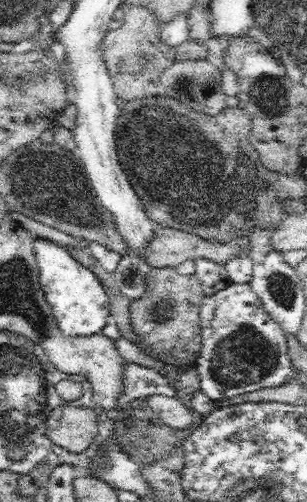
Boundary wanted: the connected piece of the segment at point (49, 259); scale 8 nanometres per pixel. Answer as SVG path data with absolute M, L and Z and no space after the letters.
M37 238L33 249L39 266L41 288L64 336L92 336L102 333L111 321L109 298L95 273L80 264L80 261L71 255L68 247L48 239Z

